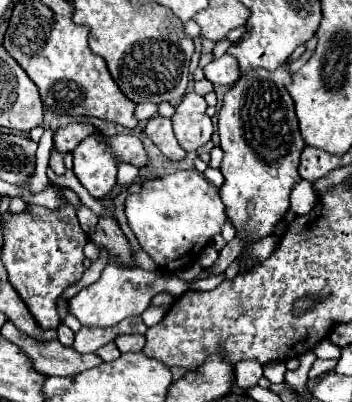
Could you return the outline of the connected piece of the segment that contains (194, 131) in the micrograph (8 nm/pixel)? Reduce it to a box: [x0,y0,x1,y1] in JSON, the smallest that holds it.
[172,93,212,151]

